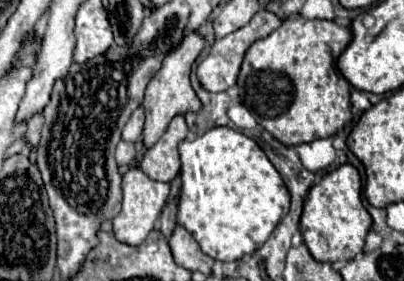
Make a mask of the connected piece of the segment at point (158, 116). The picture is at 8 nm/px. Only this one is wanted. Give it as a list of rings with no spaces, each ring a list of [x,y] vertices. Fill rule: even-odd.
[[[198,31],[188,33],[180,41],[180,45],[164,57],[160,71],[150,79],[150,83],[146,87],[146,97],[142,101],[142,109],[146,113],[146,125],[144,125],[144,145],[146,147],[152,147],[164,135],[172,117],[176,117],[180,113],[188,113],[188,111],[198,111],[202,107],[200,99],[196,97],[196,93],[190,85],[190,71],[192,71],[196,57],[204,49],[204,45],[206,45],[206,37],[202,37]]]

